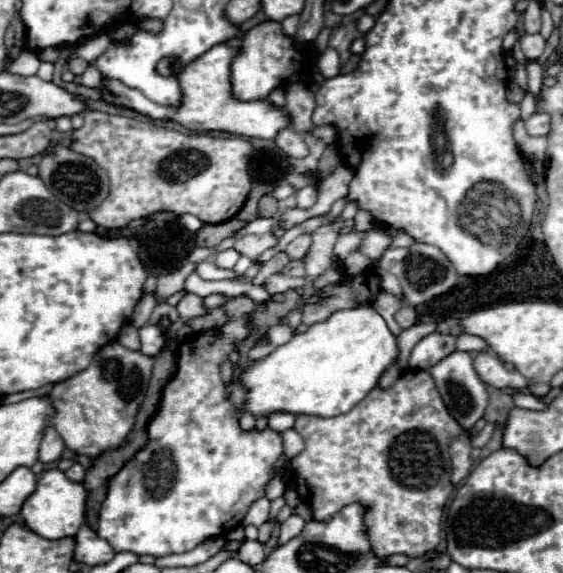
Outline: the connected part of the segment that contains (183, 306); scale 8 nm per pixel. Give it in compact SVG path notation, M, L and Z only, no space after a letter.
M190 293L180 299L180 303L176 305L176 311L178 311L178 315L180 315L182 321L188 321L192 317L198 317L198 315L206 313L206 309L202 307L202 297L190 295Z

